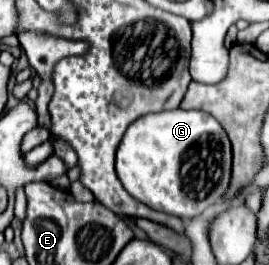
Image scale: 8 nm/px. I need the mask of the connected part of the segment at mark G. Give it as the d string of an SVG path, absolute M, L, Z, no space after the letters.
M204 111L146 113L122 135L116 149L116 173L134 199L156 211L192 219L228 191L232 173L230 139L222 125Z

